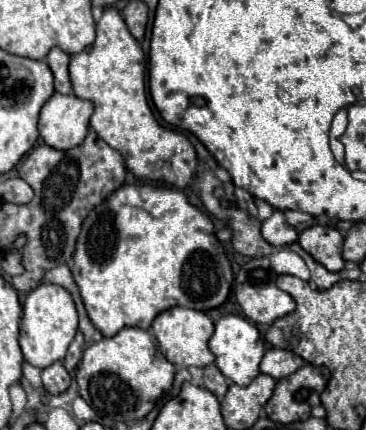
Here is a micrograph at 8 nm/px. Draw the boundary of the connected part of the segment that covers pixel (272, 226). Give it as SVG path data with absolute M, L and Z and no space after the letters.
M275 210L261 228L261 234L265 236L265 240L273 246L285 246L297 240L297 230L293 226L287 224L285 216L281 210Z

